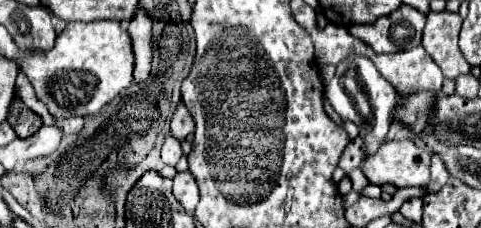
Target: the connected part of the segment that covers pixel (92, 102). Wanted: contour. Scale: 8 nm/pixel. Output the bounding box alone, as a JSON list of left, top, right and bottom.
[19,20,133,120]

